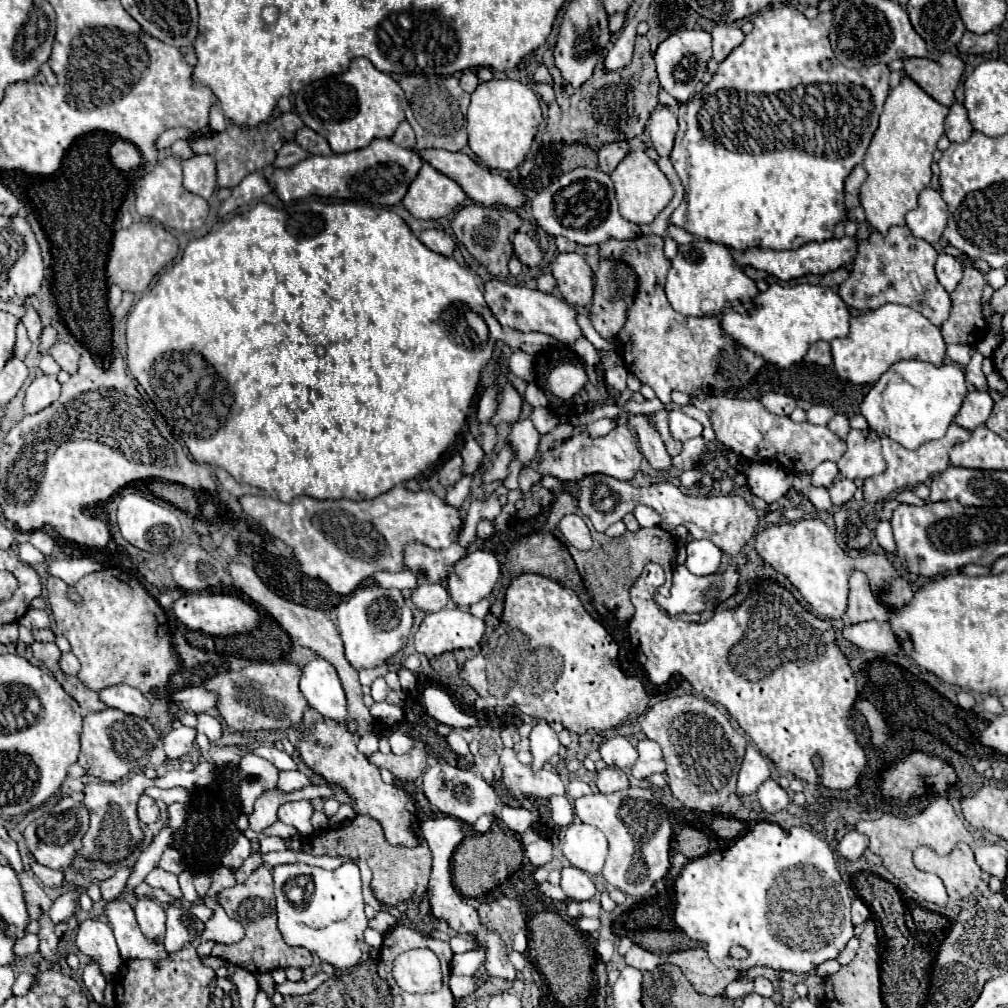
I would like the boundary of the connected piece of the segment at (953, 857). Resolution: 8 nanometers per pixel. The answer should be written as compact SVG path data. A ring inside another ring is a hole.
M958 843L946 857L938 857L932 849L918 847L914 851L914 865L922 871L936 873L946 883L950 899L964 899L972 895L982 873L974 861L970 845L966 843Z

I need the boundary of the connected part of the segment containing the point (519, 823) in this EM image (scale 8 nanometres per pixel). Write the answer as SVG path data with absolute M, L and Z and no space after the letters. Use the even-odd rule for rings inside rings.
M504 805L502 807L502 813L500 813L500 819L506 823L506 827L510 827L514 833L524 833L528 827L532 827L532 823L536 821L536 817L524 809L524 807L508 807Z

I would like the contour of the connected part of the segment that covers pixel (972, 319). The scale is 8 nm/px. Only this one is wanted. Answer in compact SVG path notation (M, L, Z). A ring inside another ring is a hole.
M974 267L964 269L962 281L950 293L952 299L950 317L940 327L946 345L950 343L974 345L988 333L988 325L980 315L980 299L984 285L986 285L984 275L978 269Z

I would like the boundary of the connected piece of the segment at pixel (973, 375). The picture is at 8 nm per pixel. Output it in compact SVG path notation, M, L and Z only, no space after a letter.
M976 352L970 359L970 363L966 365L966 379L976 387L976 389L988 389L986 385L986 375L982 373L980 365L982 365L983 355L979 352Z

